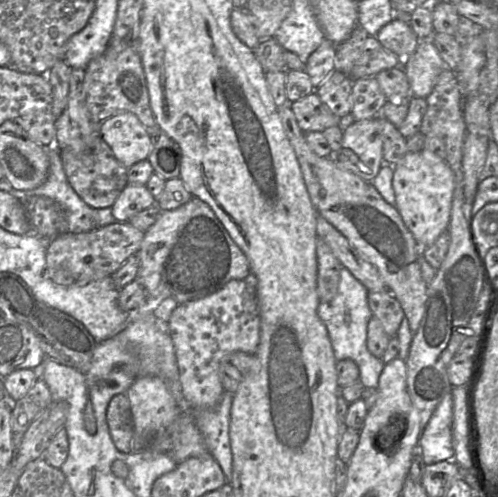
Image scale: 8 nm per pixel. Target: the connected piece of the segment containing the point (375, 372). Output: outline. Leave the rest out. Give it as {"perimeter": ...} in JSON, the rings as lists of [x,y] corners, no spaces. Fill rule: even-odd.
{"perimeter":[[[342,267],[335,297],[329,302],[320,302],[317,314],[327,329],[336,361],[354,361],[359,368],[359,382],[364,388],[376,390],[385,363],[367,349],[367,325],[372,312],[368,305],[368,290],[365,286],[349,270]]]}

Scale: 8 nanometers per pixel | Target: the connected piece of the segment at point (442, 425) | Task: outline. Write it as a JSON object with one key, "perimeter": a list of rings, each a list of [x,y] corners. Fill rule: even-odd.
{"perimeter":[[[448,393],[424,428],[418,451],[426,465],[454,459],[452,445],[453,398]]]}

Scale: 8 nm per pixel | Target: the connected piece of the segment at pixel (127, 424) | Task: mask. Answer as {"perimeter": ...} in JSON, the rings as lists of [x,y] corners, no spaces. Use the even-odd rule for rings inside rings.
{"perimeter":[[[117,394],[110,400],[107,423],[116,448],[122,453],[131,453],[134,425],[130,401],[126,394]]]}

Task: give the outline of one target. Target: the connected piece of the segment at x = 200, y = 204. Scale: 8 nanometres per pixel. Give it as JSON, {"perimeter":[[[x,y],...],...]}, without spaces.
{"perimeter":[[[193,196],[187,203],[177,209],[161,211],[156,222],[144,233],[144,240],[137,254],[139,258],[139,270],[135,280],[144,287],[146,292],[146,305],[150,306],[151,311],[154,311],[160,302],[166,298],[173,298],[178,304],[198,300],[217,292],[231,280],[244,280],[251,273],[247,257],[231,239],[227,230],[216,217],[210,206],[197,197]]]}

